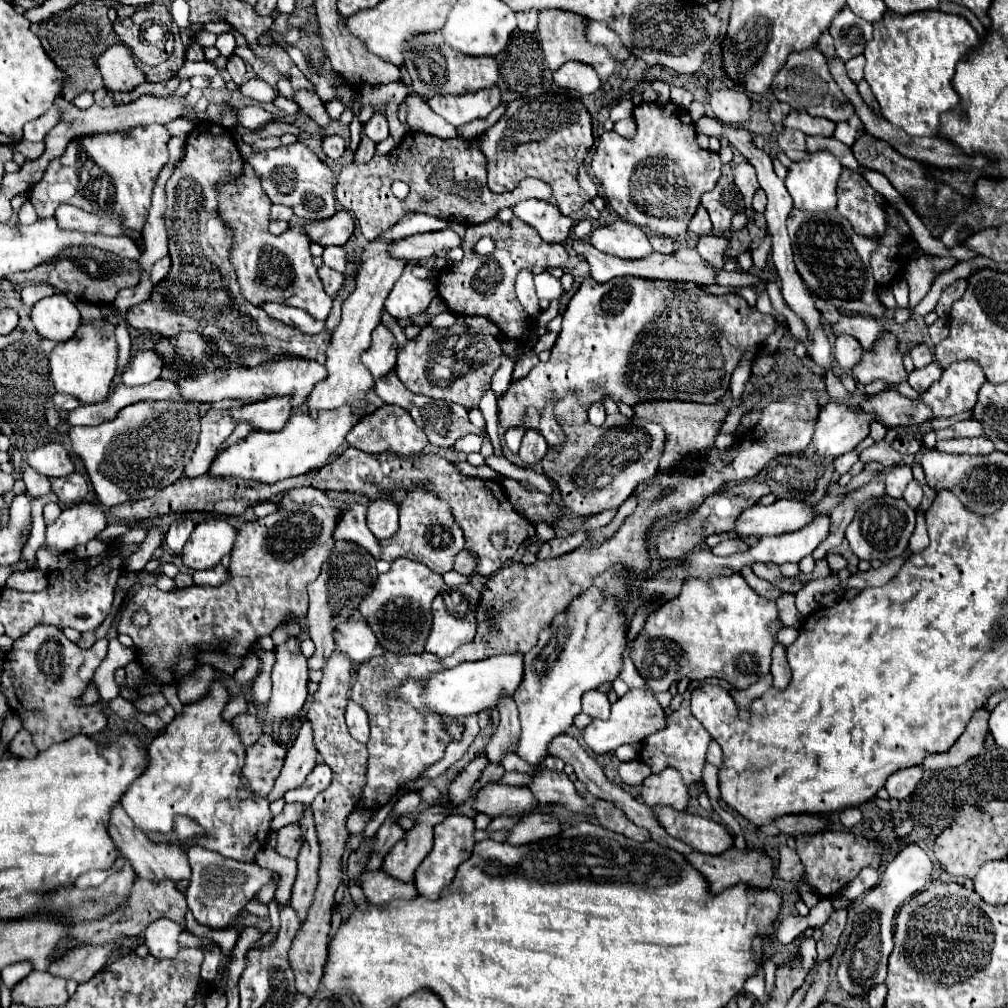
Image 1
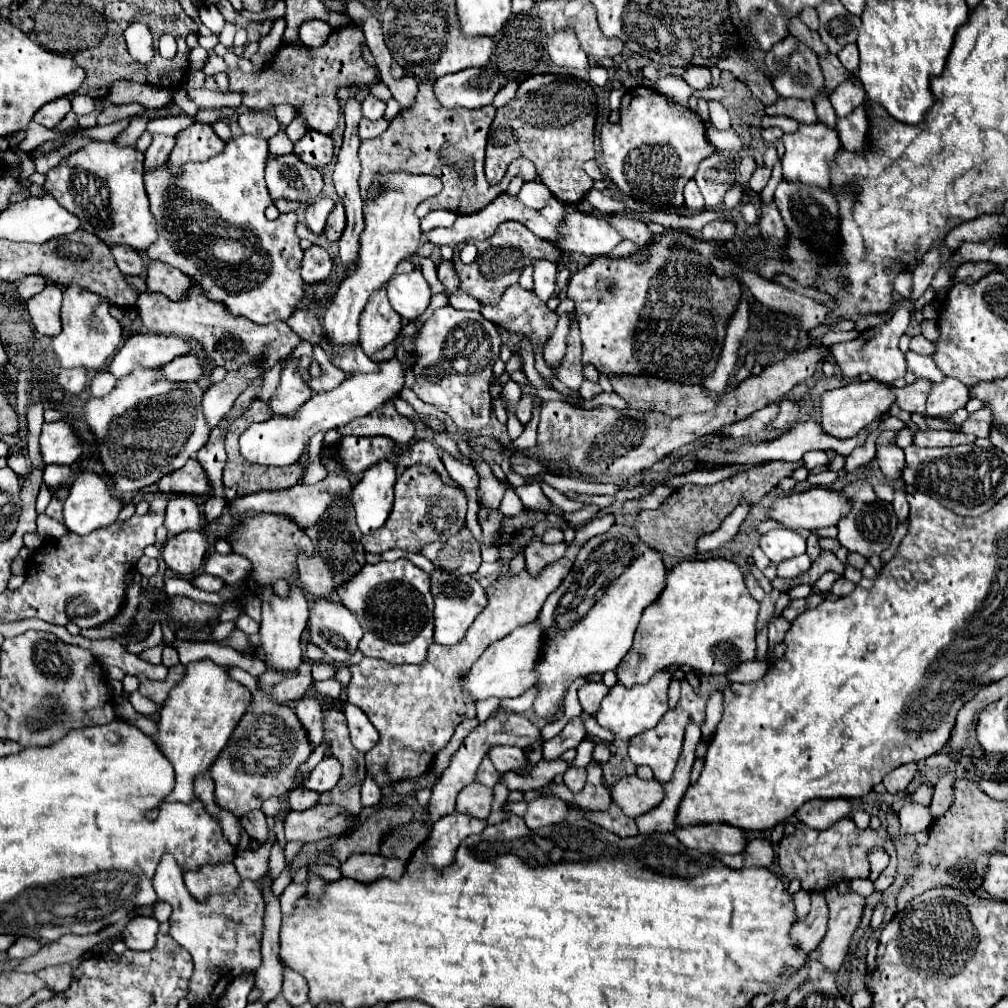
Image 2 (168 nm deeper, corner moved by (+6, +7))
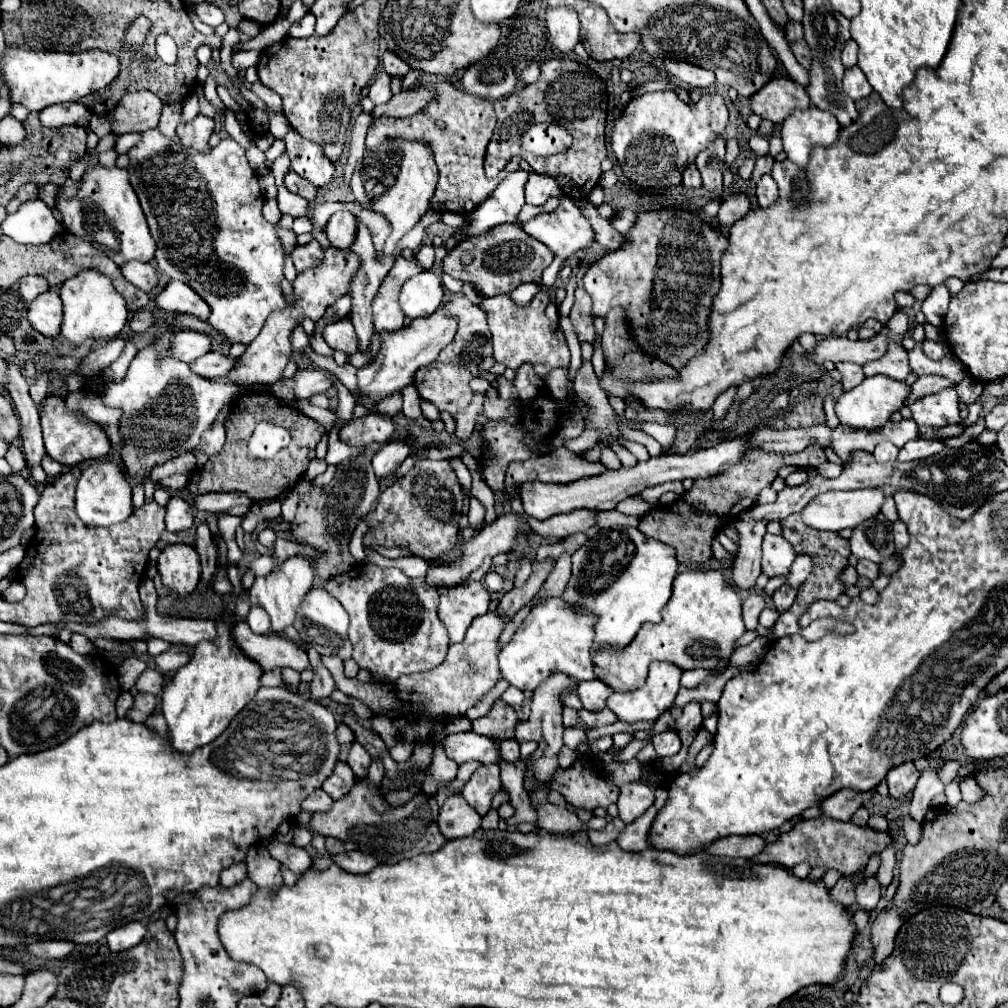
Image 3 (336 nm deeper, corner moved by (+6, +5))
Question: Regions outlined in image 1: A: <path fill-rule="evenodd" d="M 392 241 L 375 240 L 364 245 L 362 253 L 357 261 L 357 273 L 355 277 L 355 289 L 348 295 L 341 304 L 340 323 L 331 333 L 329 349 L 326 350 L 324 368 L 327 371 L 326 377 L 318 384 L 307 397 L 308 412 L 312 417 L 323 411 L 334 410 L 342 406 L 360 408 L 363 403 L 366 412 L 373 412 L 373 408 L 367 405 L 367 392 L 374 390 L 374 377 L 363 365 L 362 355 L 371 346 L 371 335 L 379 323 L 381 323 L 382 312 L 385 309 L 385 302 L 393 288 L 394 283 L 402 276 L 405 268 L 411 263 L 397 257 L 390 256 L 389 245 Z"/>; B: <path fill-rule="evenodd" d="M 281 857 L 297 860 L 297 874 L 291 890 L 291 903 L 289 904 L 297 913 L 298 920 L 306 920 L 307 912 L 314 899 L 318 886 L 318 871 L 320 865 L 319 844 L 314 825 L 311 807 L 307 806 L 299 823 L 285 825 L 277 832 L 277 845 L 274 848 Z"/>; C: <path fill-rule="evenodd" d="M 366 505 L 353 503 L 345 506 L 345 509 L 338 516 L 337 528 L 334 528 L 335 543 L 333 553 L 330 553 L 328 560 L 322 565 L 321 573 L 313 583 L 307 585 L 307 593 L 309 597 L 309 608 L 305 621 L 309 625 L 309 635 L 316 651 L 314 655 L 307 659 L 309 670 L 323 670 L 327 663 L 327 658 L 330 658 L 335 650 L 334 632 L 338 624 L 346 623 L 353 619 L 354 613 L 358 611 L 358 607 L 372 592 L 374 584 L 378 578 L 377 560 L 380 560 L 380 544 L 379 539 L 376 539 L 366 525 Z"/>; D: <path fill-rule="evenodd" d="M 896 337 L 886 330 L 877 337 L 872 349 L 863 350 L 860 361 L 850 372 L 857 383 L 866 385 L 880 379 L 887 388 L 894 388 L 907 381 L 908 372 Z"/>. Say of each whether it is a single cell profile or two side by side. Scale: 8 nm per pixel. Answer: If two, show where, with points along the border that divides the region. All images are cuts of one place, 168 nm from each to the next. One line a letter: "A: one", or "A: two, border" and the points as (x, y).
A: one
B: two, border (299, 823), (302, 832), (302, 844), (296, 857), (297, 859)
C: two, border (335, 540), (345, 539), (357, 543), (365, 548), (376, 560)
D: one

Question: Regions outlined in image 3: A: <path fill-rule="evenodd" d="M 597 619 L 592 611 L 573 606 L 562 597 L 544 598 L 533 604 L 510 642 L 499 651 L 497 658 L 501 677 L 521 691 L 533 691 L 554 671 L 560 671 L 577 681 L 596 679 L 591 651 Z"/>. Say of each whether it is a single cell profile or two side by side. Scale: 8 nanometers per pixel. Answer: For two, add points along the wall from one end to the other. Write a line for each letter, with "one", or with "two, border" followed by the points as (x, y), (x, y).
A: one

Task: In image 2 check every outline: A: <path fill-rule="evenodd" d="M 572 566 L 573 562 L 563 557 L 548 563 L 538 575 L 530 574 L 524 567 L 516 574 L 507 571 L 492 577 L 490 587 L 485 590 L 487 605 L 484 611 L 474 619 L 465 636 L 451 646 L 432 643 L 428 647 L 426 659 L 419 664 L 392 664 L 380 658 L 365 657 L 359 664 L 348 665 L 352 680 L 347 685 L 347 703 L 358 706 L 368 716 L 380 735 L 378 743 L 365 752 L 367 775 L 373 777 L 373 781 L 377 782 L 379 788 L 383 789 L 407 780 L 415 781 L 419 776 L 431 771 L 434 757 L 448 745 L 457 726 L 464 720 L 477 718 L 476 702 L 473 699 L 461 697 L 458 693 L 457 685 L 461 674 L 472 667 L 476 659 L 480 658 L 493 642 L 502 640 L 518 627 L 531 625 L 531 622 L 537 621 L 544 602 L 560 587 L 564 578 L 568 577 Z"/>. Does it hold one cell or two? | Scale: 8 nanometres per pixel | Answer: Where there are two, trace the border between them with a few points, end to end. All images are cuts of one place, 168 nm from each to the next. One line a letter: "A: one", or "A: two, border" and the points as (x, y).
A: one

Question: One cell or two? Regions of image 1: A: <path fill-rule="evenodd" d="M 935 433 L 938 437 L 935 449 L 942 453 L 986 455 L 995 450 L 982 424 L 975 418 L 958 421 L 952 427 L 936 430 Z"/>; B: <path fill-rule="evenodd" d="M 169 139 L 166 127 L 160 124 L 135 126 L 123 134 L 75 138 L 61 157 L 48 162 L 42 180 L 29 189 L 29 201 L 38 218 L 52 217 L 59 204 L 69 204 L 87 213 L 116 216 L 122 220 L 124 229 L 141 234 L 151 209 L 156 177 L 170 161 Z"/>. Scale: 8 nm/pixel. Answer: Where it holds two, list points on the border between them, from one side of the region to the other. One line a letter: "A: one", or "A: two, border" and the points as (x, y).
A: two, border (984, 434), (977, 437), (955, 437), (938, 440)
B: one

